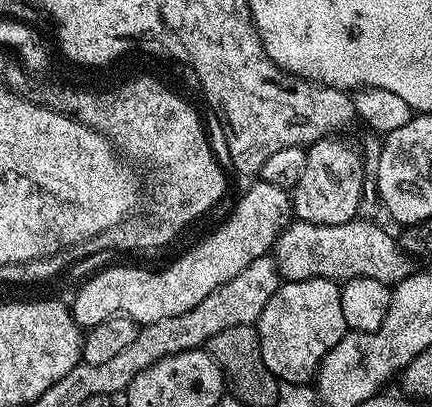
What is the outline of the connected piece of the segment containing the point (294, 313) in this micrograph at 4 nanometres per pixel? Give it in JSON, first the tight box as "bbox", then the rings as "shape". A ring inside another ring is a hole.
{"bbox":[256,279,348,385],"shape":[[[291,279],[272,293],[256,324],[264,365],[275,380],[306,385],[318,374],[318,365],[348,332],[342,308],[342,289],[332,279]]]}

